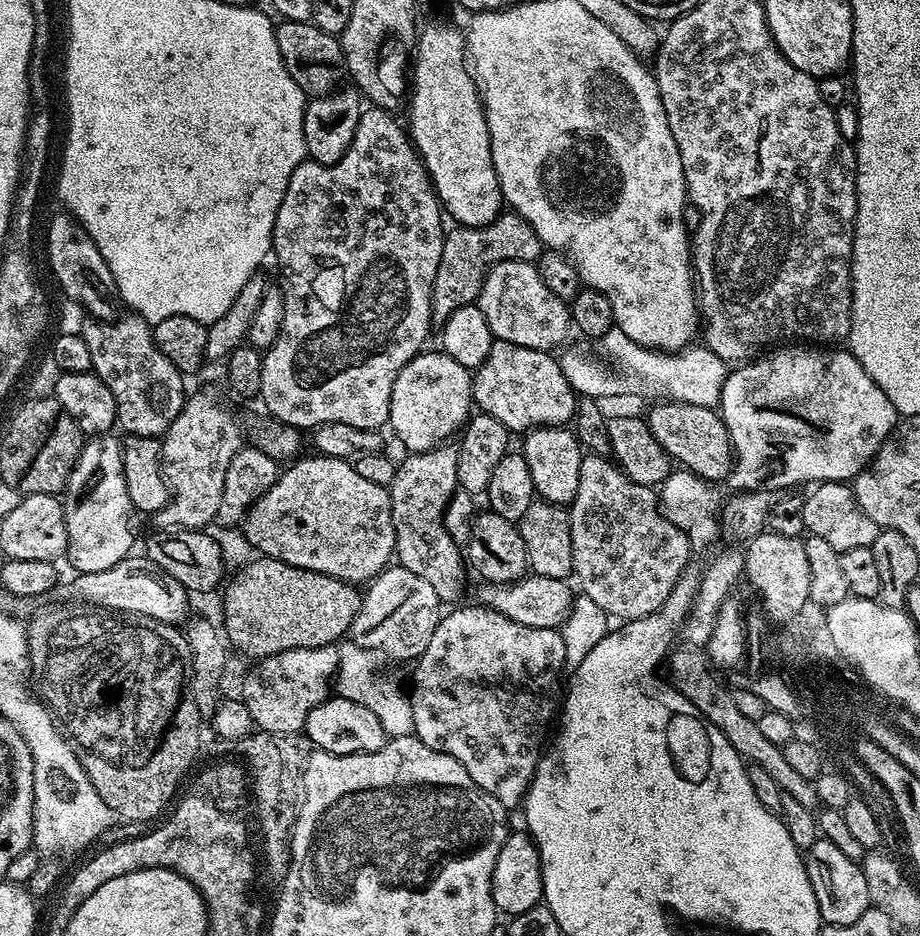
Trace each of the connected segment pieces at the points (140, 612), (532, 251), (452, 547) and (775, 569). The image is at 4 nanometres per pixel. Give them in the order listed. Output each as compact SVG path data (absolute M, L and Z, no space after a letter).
M147 558L134 560L123 560L118 562L118 566L110 566L110 570L98 570L98 574L79 573L75 577L77 580L72 584L73 598L81 600L84 603L81 605L91 606L96 610L129 612L135 616L154 618L163 624L179 625L189 615L188 589L183 588L177 580L170 578L165 572L157 570L151 560Z
M501 211L500 217L481 228L456 226L445 235L442 258L438 258L438 274L432 287L432 323L443 326L446 318L462 306L475 304L483 290L488 271L496 263L507 260L539 261L542 245L538 234L516 212Z
M445 442L405 457L397 463L394 482L390 485L396 531L395 559L399 567L418 574L418 578L426 578L441 602L456 600L464 592L466 556L444 525L444 511L458 490L458 447Z
M765 530L747 542L744 552L744 576L752 588L761 596L762 607L773 625L792 624L800 615L800 609L810 601L810 562L806 559L806 546L799 536L787 536Z

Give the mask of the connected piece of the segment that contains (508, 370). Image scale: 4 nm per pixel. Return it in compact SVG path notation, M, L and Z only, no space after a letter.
M493 339L486 362L482 362L482 366L475 369L472 378L472 398L480 412L498 418L498 422L508 427L509 433L523 434L534 428L562 428L571 425L576 414L578 395L566 380L559 359L551 351L530 349L513 342Z

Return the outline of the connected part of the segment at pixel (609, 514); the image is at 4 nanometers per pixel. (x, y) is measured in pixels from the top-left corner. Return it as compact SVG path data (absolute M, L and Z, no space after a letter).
M585 455L582 462L582 474L578 474L578 494L572 499L570 505L570 542L574 542L574 562L572 570L575 579L580 579L579 591L583 595L590 598L590 602L595 602L597 606L602 606L602 610L610 618L616 616L620 622L629 620L637 620L638 618L646 618L650 614L654 614L662 606L662 602L666 602L666 598L670 598L670 590L674 590L674 582L678 582L678 578L684 572L684 568L690 562L693 555L692 547L688 544L686 534L682 530L678 530L678 526L674 526L674 522L670 522L664 513L660 511L658 496L649 485L639 484L630 479L624 471L620 469L619 464L613 462L606 456Z

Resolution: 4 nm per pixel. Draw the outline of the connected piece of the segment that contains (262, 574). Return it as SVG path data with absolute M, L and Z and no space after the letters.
M255 559L233 580L231 577L223 589L225 592L222 632L231 647L233 644L242 655L253 656L253 661L259 662L265 656L273 656L286 650L336 644L349 635L362 599L361 589L357 585L330 578L330 574L318 574L309 568L290 566L281 560Z

